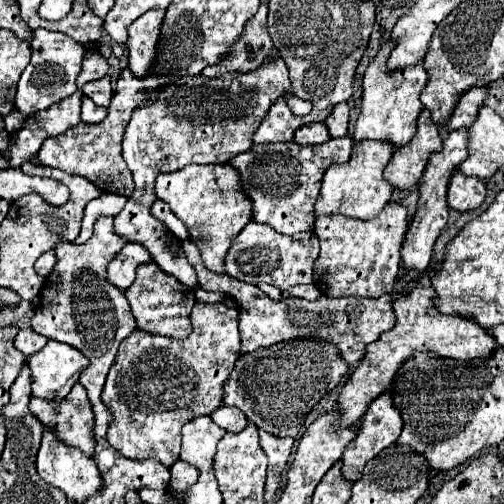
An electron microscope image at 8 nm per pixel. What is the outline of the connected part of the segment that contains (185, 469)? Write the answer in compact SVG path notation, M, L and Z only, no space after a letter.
M177 460L171 466L171 488L183 490L183 488L191 486L195 480L197 480L197 470L193 466L187 466L181 460Z

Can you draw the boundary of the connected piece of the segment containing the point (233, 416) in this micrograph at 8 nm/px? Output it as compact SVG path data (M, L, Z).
M221 406L219 410L215 410L211 414L213 422L221 428L225 428L227 432L239 432L247 426L247 418L243 416L243 412L235 406Z

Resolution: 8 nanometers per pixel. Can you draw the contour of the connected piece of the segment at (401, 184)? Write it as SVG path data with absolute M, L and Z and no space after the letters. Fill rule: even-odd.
M423 110L417 120L417 134L413 136L409 146L397 148L385 166L385 180L393 184L393 188L409 190L413 188L427 164L427 158L431 152L441 150L441 136L437 124L431 120L431 114Z

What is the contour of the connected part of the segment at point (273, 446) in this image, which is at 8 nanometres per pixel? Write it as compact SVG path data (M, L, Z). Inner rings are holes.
M259 430L259 438L261 438L261 448L265 450L265 454L269 458L267 482L265 482L265 500L269 502L279 488L279 476L289 462L289 454L291 454L291 448L293 448L295 440L293 438L271 436L269 432L263 432L263 430Z

